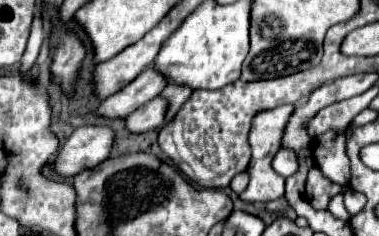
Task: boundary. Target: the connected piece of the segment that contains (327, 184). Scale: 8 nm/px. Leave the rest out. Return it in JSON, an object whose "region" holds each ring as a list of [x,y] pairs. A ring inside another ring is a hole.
{"region":[[[313,165],[307,173],[307,183],[305,183],[305,191],[309,197],[309,203],[315,209],[325,209],[329,199],[333,195],[337,195],[341,191],[341,185],[335,185],[331,179],[327,179],[317,165]]]}

